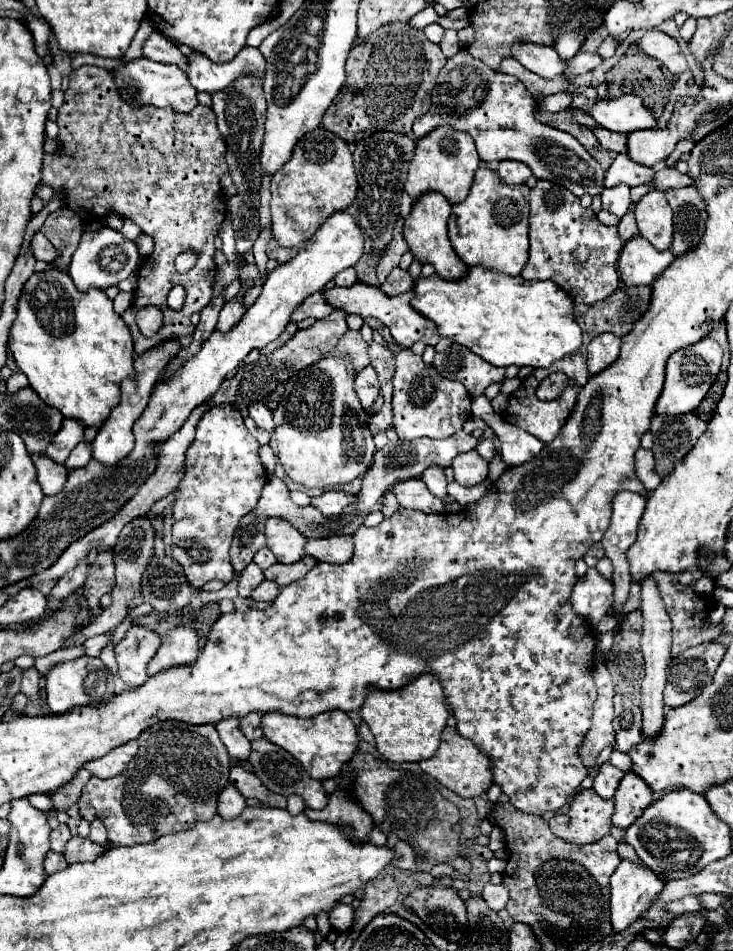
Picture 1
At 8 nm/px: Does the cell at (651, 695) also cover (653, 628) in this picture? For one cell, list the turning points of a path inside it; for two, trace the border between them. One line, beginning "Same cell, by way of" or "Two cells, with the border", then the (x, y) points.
Same cell, by way of (657, 662)

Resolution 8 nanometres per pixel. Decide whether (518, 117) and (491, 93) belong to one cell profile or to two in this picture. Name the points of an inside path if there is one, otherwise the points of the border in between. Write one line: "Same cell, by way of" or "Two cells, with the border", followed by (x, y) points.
Same cell, by way of (497, 112)

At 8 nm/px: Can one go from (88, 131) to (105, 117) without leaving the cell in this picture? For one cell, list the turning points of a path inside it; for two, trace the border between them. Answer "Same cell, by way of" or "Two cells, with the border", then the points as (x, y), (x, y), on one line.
Same cell, by way of (97, 124)

